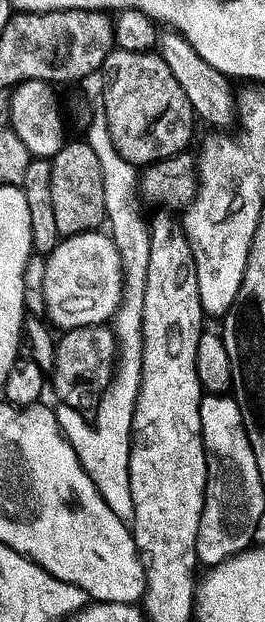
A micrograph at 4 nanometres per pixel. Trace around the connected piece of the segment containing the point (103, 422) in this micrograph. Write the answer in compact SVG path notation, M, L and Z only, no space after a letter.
M115 385L108 398L105 406L107 405L106 410L110 414L100 415L95 426L86 422L87 415L82 412L66 412L66 415L63 413L60 422L70 440L70 447L96 484L100 496L104 496L108 508L112 508L116 516L120 516L120 520L129 523L134 517L130 487L130 443L134 429L134 407L138 405L138 390Z

